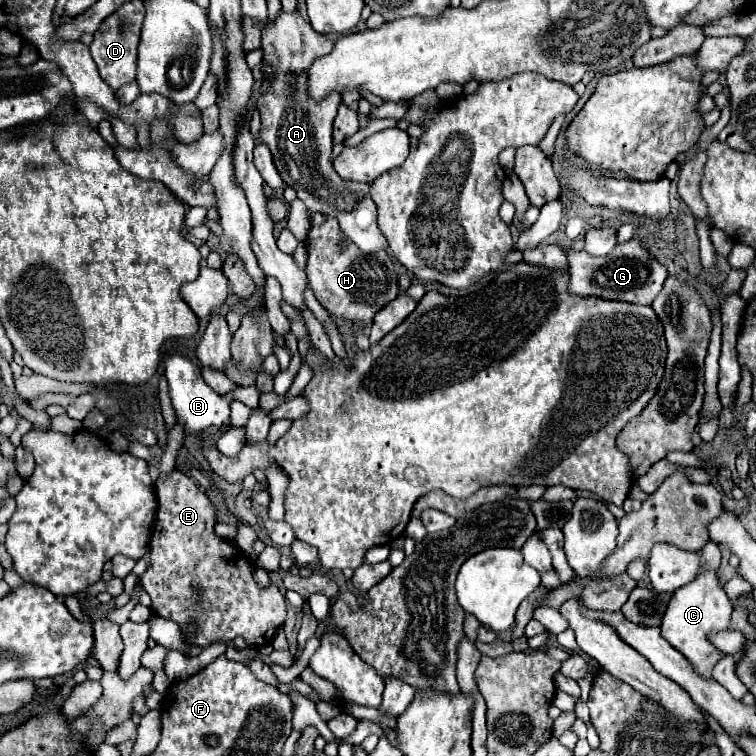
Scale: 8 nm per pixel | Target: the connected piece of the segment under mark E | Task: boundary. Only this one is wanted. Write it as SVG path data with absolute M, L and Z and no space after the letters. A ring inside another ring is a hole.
M174 470L172 474L158 476L156 498L158 498L158 514L150 538L150 566L140 576L142 588L152 598L152 612L156 616L178 622L178 626L184 626L190 618L198 620L198 630L194 634L196 646L208 646L212 642L230 642L236 636L242 636L254 648L272 642L276 630L286 620L286 598L274 584L270 584L266 590L260 590L254 580L254 566L246 560L246 556L240 554L240 550L234 544L214 534L216 512L208 496L192 482L192 478L188 478L180 470ZM194 586L200 588L200 596L196 598L194 598ZM204 600L206 602L210 600L210 608L206 610L202 608Z

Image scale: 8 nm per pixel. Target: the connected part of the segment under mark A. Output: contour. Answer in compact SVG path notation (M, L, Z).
M282 10L276 22L264 28L264 76L270 78L272 84L258 100L258 112L262 118L258 140L270 148L278 174L284 184L298 192L298 198L306 204L308 212L334 216L340 230L364 252L388 250L388 242L384 234L380 234L380 226L376 222L376 204L370 198L370 186L342 180L332 168L332 122L342 102L340 94L330 94L322 102L314 102L304 90L304 68L308 68L316 58L328 54L332 46L334 42L318 34L298 14L298 10Z

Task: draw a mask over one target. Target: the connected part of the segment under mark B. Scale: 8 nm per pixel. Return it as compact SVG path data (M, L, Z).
M168 354L164 358L164 366L166 366L164 374L168 380L170 400L172 400L172 408L176 414L176 424L182 424L186 434L198 434L210 426L216 426L216 428L230 426L230 402L232 400L245 402L252 409L259 406L260 392L255 386L239 387L232 394L220 396L204 382L200 374L200 366L196 366L192 360L180 354Z

